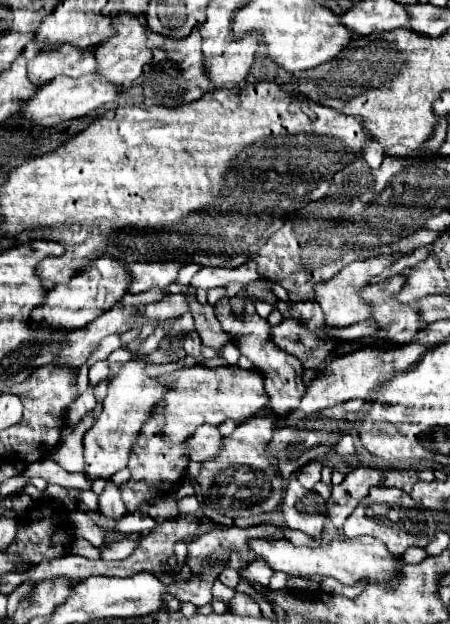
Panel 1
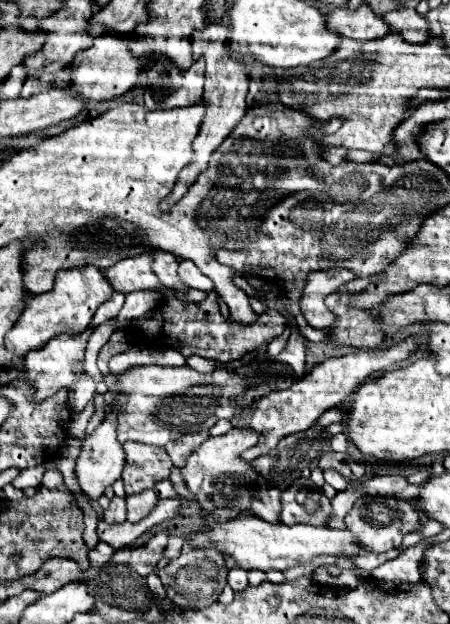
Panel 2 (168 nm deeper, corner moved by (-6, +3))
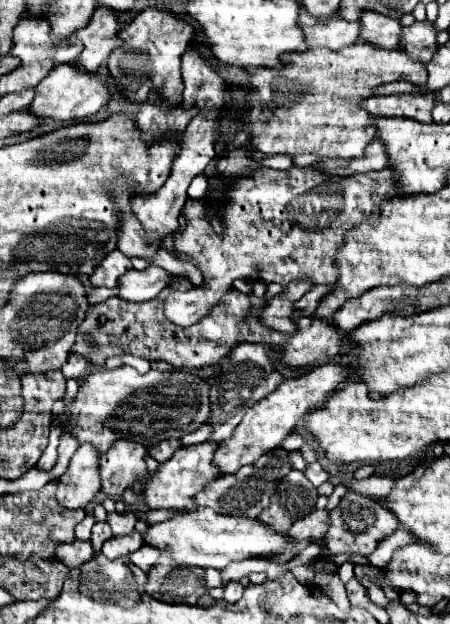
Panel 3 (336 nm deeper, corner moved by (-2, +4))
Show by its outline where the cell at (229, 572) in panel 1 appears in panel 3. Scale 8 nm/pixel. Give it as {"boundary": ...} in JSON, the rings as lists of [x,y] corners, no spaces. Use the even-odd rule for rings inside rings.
{"boundary":[[[228,582],[228,584],[224,586],[224,600],[230,602],[230,604],[234,604],[234,602],[240,600],[242,592],[244,592],[244,588],[242,588],[240,582]]]}

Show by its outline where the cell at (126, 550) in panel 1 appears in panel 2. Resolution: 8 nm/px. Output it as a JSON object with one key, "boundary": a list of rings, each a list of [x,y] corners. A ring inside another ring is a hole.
{"boundary":[[[98,543],[90,553],[88,553],[88,559],[90,559],[90,563],[94,565],[94,567],[100,567],[100,565],[104,565],[106,561],[110,561],[110,557],[114,555],[114,547],[110,547],[108,543]]]}

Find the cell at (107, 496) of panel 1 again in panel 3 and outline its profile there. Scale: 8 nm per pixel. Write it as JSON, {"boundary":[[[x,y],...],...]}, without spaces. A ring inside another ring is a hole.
{"boundary":[[[96,522],[94,528],[92,528],[92,538],[90,538],[90,542],[92,542],[92,546],[94,546],[94,558],[100,554],[102,544],[104,544],[108,538],[112,538],[110,526],[108,526],[106,522]]]}

